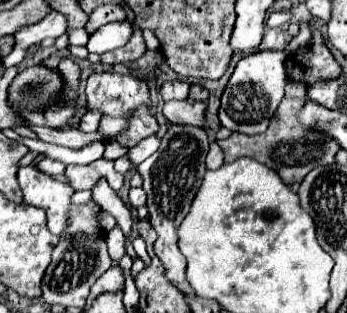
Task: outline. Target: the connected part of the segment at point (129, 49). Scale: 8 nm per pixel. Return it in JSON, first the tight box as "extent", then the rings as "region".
{"extent":[101,28,147,64],"region":[[[133,28],[133,36],[131,40],[123,46],[123,48],[117,48],[113,52],[107,52],[101,56],[101,62],[103,64],[117,64],[117,62],[123,62],[123,64],[129,64],[131,60],[137,60],[139,56],[143,56],[147,52],[147,46],[145,46],[145,40],[143,40],[143,34],[139,28]]]}

